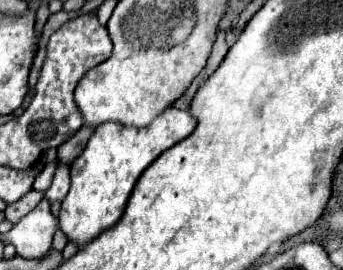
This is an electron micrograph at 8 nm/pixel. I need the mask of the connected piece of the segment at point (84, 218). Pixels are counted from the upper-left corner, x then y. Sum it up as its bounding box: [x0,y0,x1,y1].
[58,107,196,247]

